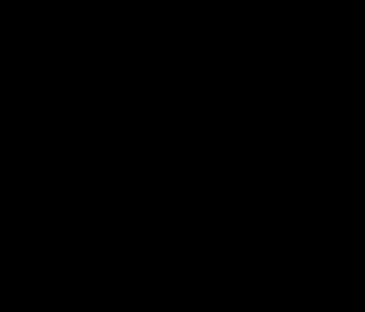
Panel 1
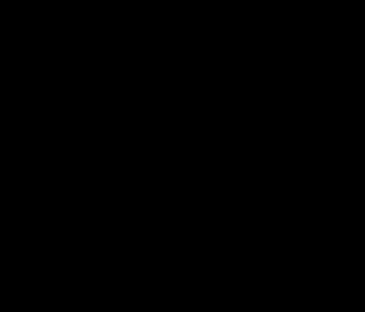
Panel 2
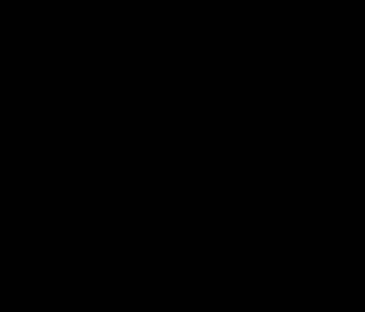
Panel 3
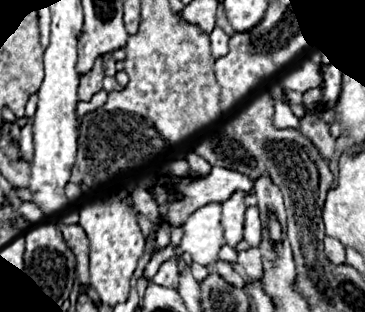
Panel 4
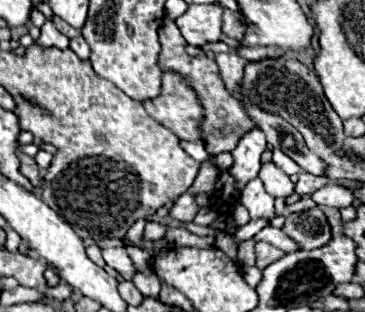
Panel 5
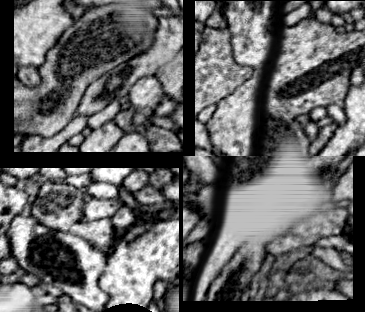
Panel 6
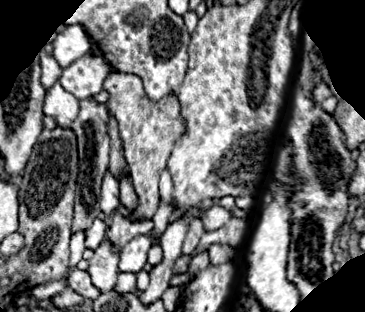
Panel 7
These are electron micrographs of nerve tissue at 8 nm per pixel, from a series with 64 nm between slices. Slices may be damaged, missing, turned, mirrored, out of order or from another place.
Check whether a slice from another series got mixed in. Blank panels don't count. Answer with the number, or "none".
none

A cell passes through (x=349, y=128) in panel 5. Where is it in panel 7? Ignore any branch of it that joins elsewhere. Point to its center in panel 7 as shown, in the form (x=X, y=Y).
(x=11, y=245)

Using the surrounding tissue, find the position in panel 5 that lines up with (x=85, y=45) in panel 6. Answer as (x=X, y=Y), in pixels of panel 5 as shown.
(x=305, y=98)

